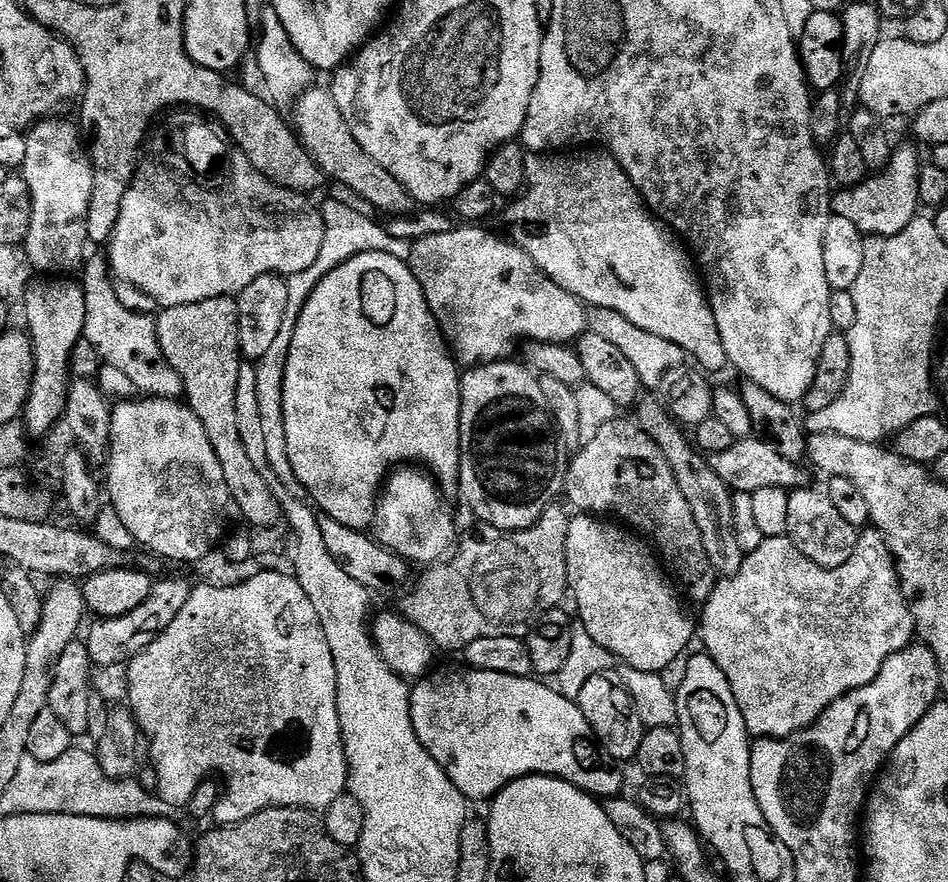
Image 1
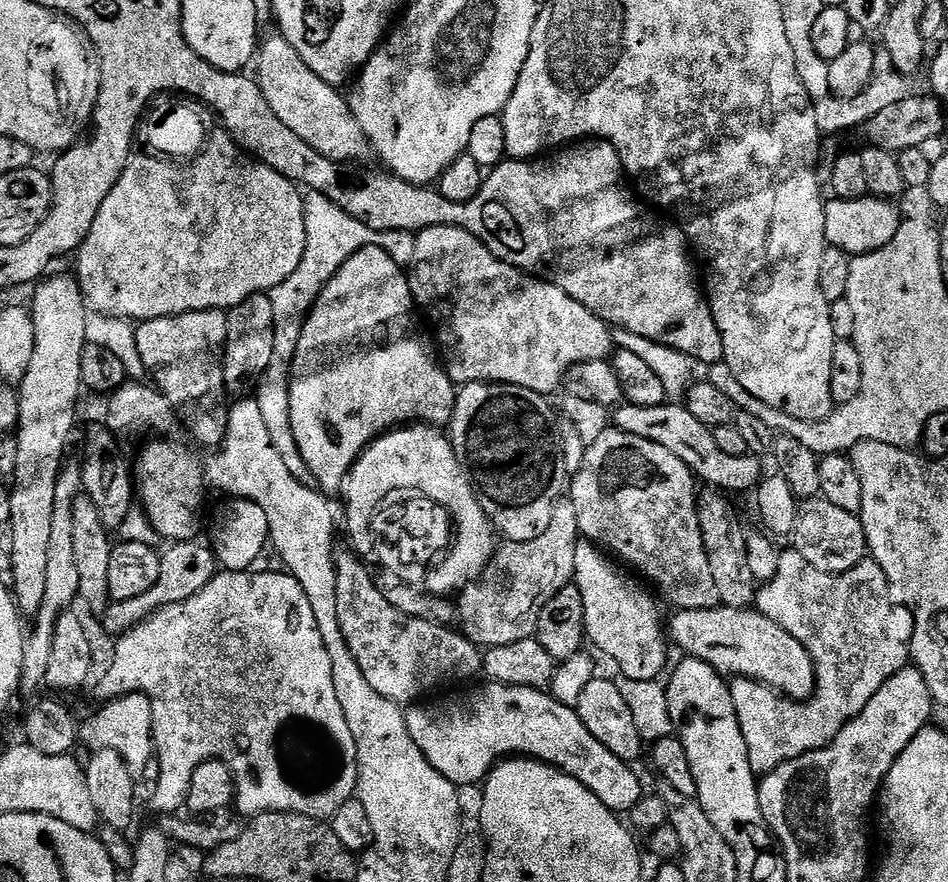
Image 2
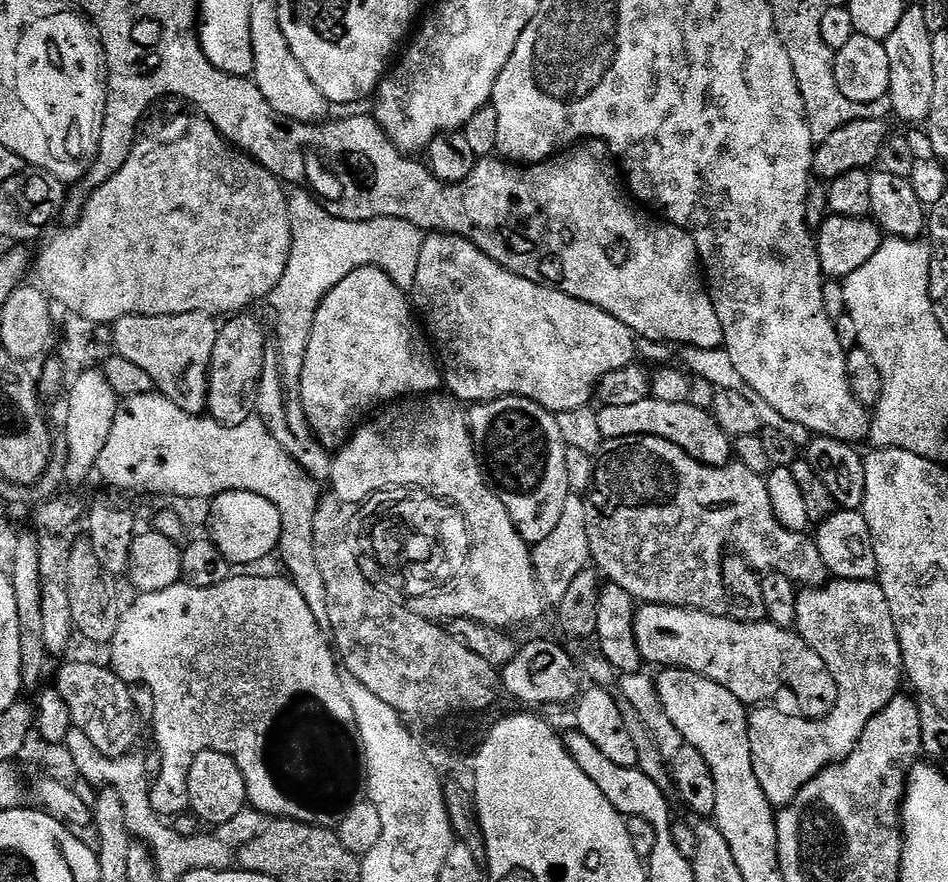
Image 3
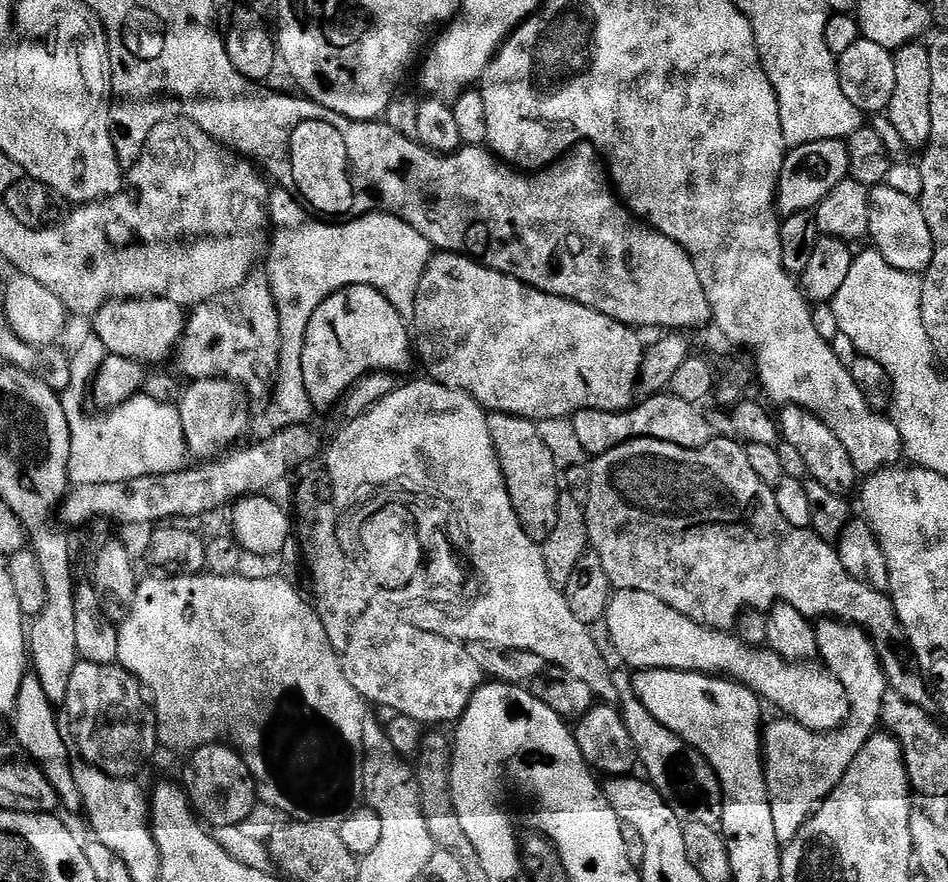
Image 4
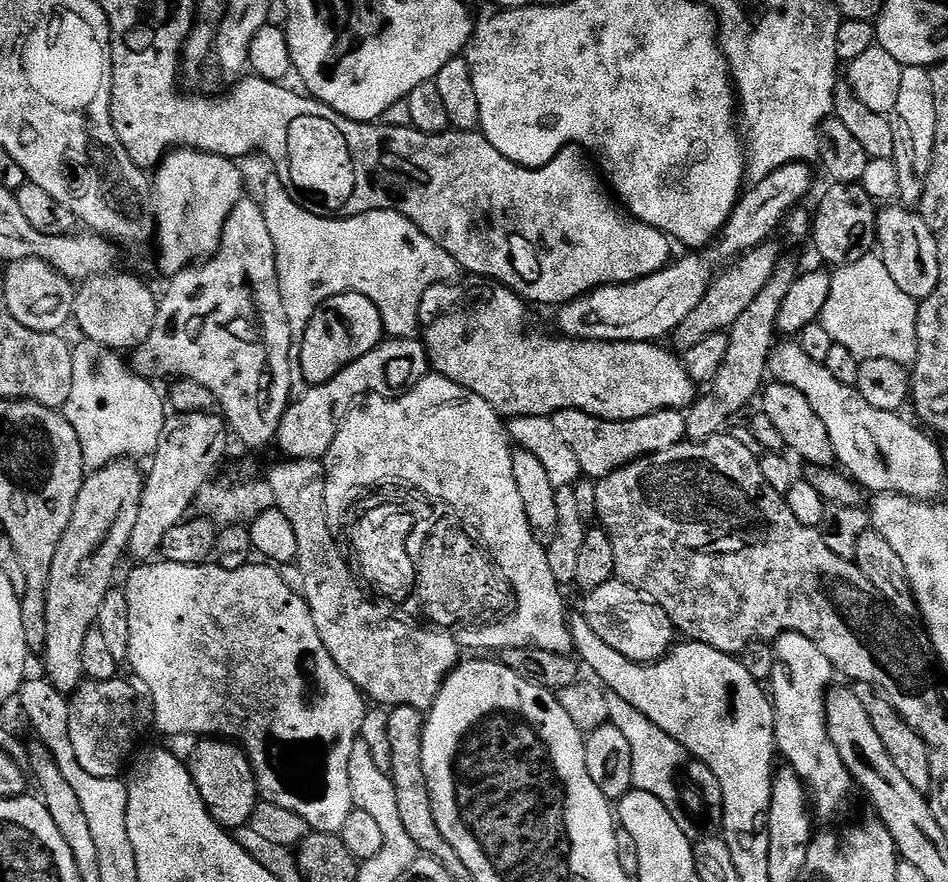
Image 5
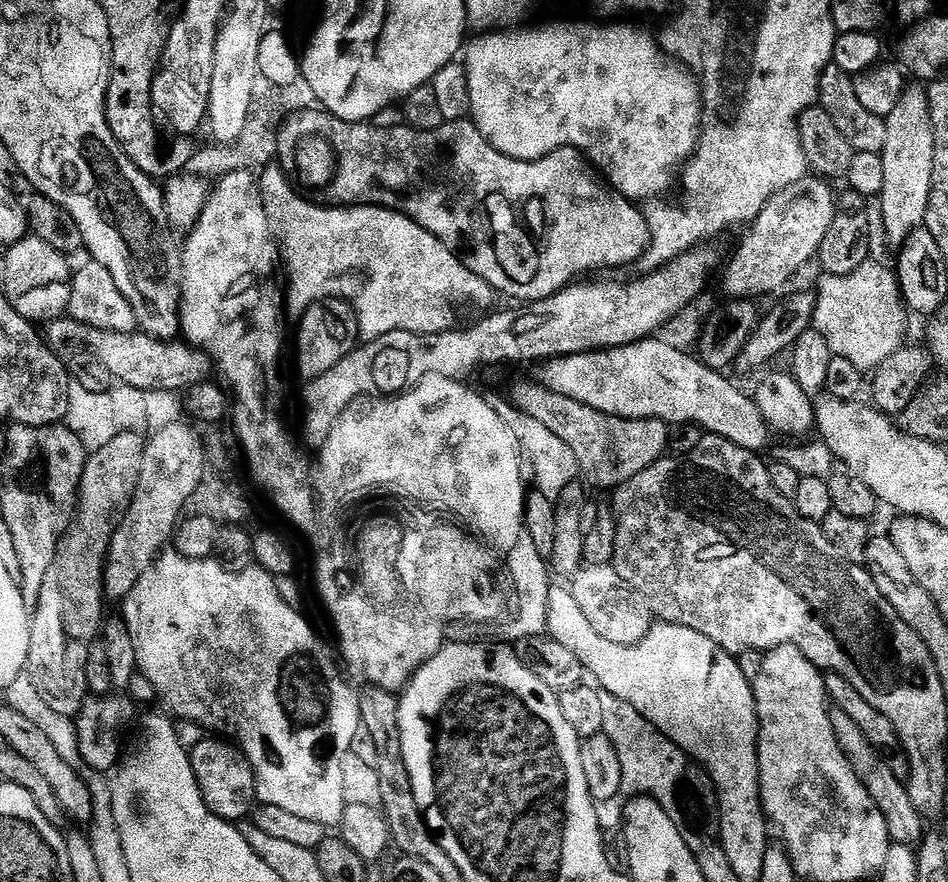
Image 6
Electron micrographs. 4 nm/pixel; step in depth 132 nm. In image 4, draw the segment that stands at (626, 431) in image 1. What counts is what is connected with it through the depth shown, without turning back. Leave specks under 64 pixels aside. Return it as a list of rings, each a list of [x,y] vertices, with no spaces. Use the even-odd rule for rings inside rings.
[[[642,438],[631,440],[622,446],[614,446],[606,454],[595,457],[587,465],[590,474],[589,500],[584,506],[586,514],[586,526],[588,527],[588,542],[591,551],[602,558],[602,570],[606,570],[606,578],[610,578],[613,589],[616,590],[638,590],[642,594],[654,594],[654,598],[662,598],[666,606],[678,610],[678,614],[686,614],[694,622],[698,622],[704,628],[713,628],[715,632],[731,633],[739,616],[746,610],[767,610],[775,604],[789,604],[798,610],[798,614],[809,618],[827,618],[829,620],[843,620],[845,624],[856,624],[862,631],[868,633],[872,645],[880,659],[880,665],[888,679],[888,686],[891,691],[902,694],[906,702],[914,702],[920,708],[928,708],[930,693],[928,682],[920,671],[916,655],[908,645],[908,639],[904,633],[902,622],[892,605],[892,599],[883,592],[866,586],[866,582],[858,582],[847,572],[846,566],[842,566],[842,558],[838,558],[835,547],[829,541],[823,540],[817,532],[811,528],[799,528],[790,526],[786,518],[782,518],[782,510],[778,510],[778,498],[775,487],[762,478],[758,478],[757,472],[750,466],[750,458],[746,458],[746,447],[743,443],[735,440],[712,439],[706,446],[701,448],[683,448],[674,446],[670,442],[662,442],[654,438]]]

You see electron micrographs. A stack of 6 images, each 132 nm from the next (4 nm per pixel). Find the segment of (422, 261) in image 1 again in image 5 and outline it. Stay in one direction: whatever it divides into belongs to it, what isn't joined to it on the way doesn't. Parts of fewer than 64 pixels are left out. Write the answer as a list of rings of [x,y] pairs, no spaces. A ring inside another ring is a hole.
[[[493,283],[469,308],[438,317],[422,332],[431,371],[478,394],[482,402],[490,402],[494,411],[504,418],[551,418],[562,410],[582,410],[603,420],[633,420],[671,408],[687,410],[697,401],[698,385],[686,374],[684,361],[675,351],[667,352],[656,342],[569,340],[563,334],[547,336],[544,332],[524,332],[528,328],[528,308],[517,292]]]

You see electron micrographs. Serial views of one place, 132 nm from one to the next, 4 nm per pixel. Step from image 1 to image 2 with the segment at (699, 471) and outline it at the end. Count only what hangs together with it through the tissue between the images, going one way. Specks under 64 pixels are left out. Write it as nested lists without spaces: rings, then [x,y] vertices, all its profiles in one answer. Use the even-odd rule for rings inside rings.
[[[719,490],[704,491],[701,491],[698,496],[700,525],[710,574],[714,574],[714,590],[718,590],[718,598],[723,607],[747,609],[755,601],[758,591],[758,582],[754,574],[750,574],[750,565],[746,559],[748,532],[740,521],[735,506],[728,501],[731,499],[725,493]]]

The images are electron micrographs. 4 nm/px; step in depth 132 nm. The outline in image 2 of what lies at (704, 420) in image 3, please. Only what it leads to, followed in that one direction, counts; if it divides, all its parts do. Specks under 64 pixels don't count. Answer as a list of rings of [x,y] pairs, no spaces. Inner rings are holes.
[[[624,402],[611,413],[610,420],[614,427],[626,434],[646,438],[646,442],[658,442],[658,446],[670,450],[670,454],[682,458],[682,462],[686,462],[697,481],[704,483],[705,480],[708,483],[705,485],[725,494],[751,493],[762,479],[760,464],[756,461],[759,459],[755,455],[734,458],[730,454],[722,454],[722,450],[718,450],[718,442],[714,442],[712,429],[698,422],[698,418],[694,418],[694,414],[690,414],[683,403],[665,402],[662,406],[634,406]]]

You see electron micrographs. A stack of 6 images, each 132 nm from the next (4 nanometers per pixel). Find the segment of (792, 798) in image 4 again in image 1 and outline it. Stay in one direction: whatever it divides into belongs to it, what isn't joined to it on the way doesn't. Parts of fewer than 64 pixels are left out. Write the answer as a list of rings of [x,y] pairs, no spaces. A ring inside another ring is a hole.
[[[875,530],[861,531],[856,537],[854,554],[850,554],[850,562],[846,562],[846,566],[837,568],[823,568],[810,562],[810,558],[806,558],[806,554],[802,554],[798,546],[794,546],[794,542],[787,536],[769,536],[764,539],[758,550],[745,555],[742,570],[738,570],[738,574],[721,579],[717,583],[708,601],[702,605],[701,612],[704,613],[698,616],[698,636],[700,640],[704,639],[703,651],[722,670],[722,674],[726,674],[726,682],[730,682],[730,690],[734,690],[734,702],[738,702],[738,710],[742,710],[742,718],[746,722],[749,737],[761,740],[785,740],[796,732],[811,728],[834,702],[874,682],[874,678],[878,678],[882,666],[886,666],[891,656],[913,643],[917,635],[912,606],[900,588],[900,575],[896,573],[896,559],[888,548],[888,541],[882,533]]]

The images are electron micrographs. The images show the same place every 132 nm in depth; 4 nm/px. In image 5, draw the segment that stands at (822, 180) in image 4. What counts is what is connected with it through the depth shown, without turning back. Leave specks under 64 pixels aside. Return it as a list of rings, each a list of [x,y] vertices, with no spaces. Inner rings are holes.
[[[808,162],[787,164],[774,170],[774,174],[755,181],[751,185],[753,188],[749,187],[736,203],[728,225],[699,254],[684,254],[688,256],[669,263],[660,272],[643,276],[641,280],[629,284],[608,284],[585,296],[579,296],[557,311],[560,312],[556,316],[556,324],[560,327],[557,329],[569,340],[660,342],[663,336],[671,337],[676,327],[687,318],[690,310],[694,310],[694,306],[698,306],[698,302],[702,302],[708,292],[714,279],[712,268],[723,269],[745,252],[751,252],[759,244],[775,237],[772,235],[776,227],[785,223],[789,213],[803,201],[800,199],[811,190],[812,167]]]

